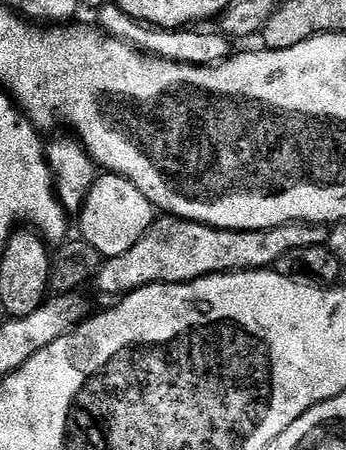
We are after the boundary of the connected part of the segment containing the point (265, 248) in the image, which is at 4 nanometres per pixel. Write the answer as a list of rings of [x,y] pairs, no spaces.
[[[157,217],[149,232],[127,253],[102,262],[95,287],[105,295],[124,297],[156,283],[190,283],[208,275],[263,271],[280,264],[283,256],[295,249],[324,247],[328,242],[329,227],[319,223],[288,223],[266,231],[228,231],[186,219]]]

